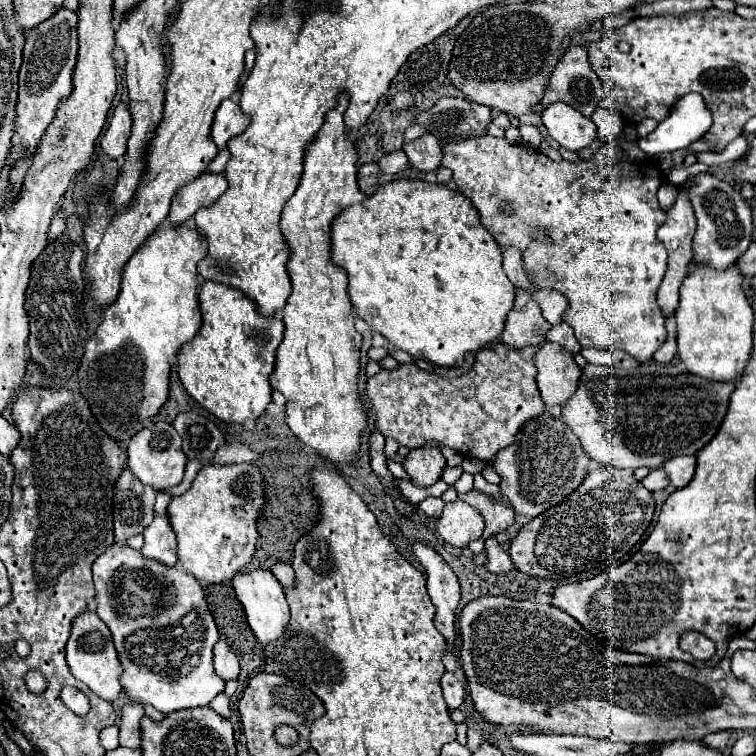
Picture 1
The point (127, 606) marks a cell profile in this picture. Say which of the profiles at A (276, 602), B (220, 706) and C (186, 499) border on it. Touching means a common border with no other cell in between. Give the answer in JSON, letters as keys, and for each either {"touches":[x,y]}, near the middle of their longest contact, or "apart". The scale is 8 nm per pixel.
{"A":"apart","B":{"touches":[214,697]},"C":{"touches":[189,573]}}

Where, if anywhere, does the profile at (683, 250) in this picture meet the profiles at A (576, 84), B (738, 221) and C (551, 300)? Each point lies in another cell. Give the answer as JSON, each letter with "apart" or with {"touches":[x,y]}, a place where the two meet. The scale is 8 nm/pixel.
{"A":"apart","B":{"touches":[695,222]},"C":"apart"}

